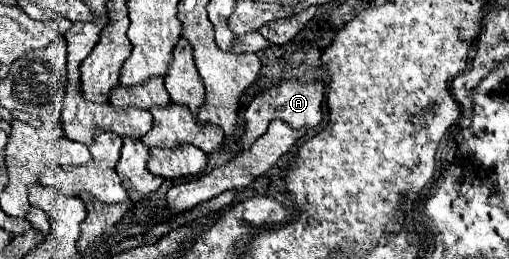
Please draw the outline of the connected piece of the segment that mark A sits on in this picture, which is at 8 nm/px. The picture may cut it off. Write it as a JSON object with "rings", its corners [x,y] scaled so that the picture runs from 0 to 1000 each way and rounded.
{"rings":[[[572,305],[572,313],[556,313],[552,328],[540,328],[532,344],[525,344],[521,359],[505,367],[485,429],[481,429],[481,452],[477,452],[477,521],[473,521],[473,552],[477,568],[489,568],[501,552],[505,529],[513,529],[528,475],[548,459],[580,498],[615,498],[631,475],[635,459],[635,429],[631,429],[631,398],[635,398],[635,359],[639,359],[639,336],[631,313],[615,313],[615,320],[591,320],[583,305]]]}

